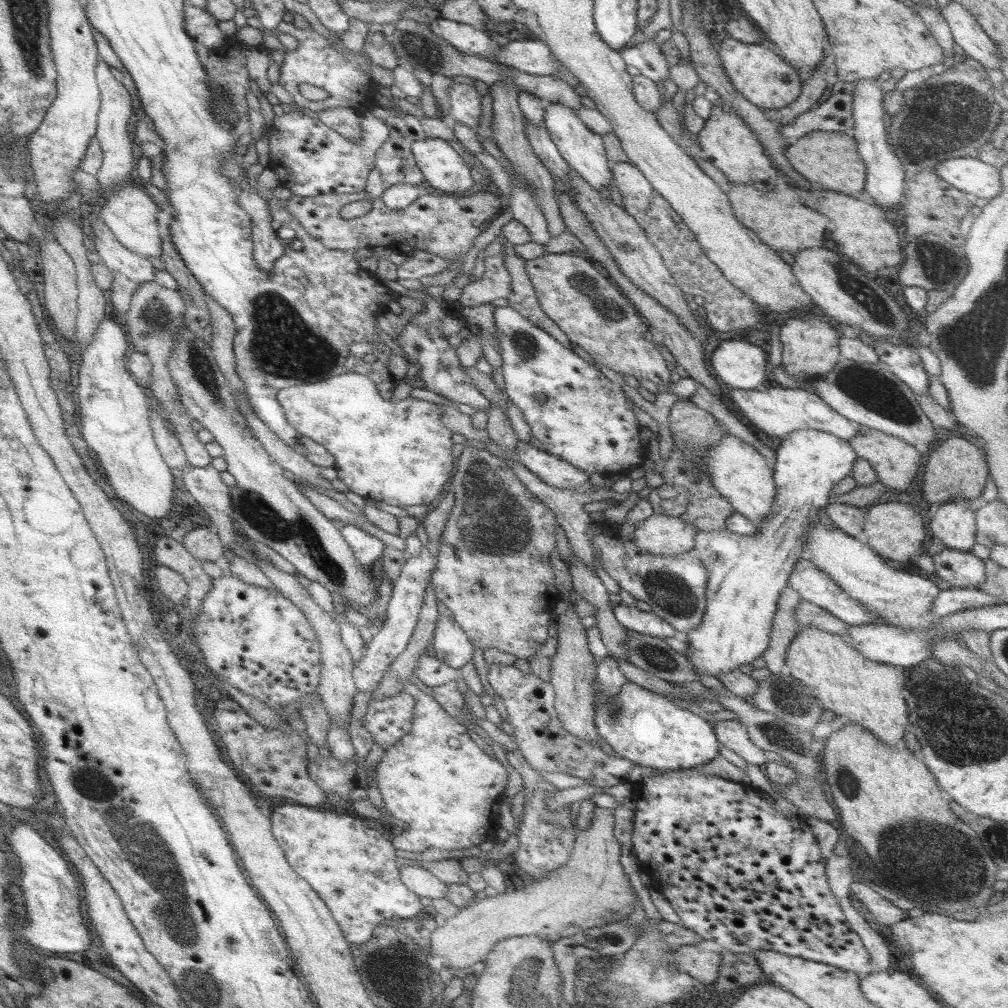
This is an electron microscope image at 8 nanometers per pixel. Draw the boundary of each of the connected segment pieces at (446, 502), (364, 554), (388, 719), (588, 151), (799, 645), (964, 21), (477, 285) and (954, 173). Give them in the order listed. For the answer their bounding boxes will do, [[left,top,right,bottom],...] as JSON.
[[423,490,456,556],[340,524,384,569],[361,691,416,751],[518,90,612,192],[784,628,910,748],[940,1,1002,69],[459,256,512,307],[936,158,1002,200]]

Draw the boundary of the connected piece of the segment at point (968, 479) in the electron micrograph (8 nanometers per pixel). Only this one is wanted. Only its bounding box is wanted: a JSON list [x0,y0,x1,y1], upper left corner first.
[922,434,989,504]

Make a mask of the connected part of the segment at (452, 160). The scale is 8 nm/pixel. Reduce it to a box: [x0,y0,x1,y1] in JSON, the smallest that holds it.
[411,137,475,194]

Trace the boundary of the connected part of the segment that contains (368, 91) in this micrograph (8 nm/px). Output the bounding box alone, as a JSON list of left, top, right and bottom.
[276,18,382,113]

